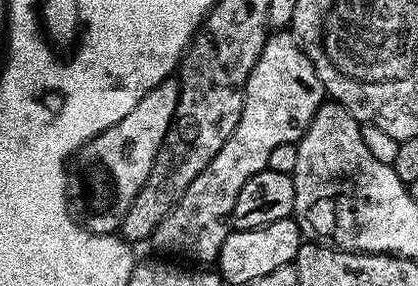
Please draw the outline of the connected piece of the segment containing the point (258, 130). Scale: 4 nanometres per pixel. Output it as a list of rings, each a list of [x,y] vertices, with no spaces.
[[[285,30],[274,31],[266,39],[263,50],[247,78],[244,93],[245,101],[235,130],[229,135],[227,142],[223,142],[219,154],[215,154],[211,162],[207,162],[199,178],[195,178],[195,182],[191,182],[191,186],[183,190],[183,198],[179,198],[177,205],[167,213],[163,222],[159,222],[159,226],[152,234],[151,244],[162,248],[166,252],[164,253],[166,257],[176,258],[181,262],[194,260],[197,264],[193,264],[197,266],[212,265],[223,242],[229,237],[231,231],[229,215],[235,206],[235,198],[239,198],[239,190],[243,190],[243,186],[247,183],[247,178],[255,178],[255,174],[268,168],[271,150],[275,150],[275,146],[296,144],[300,140],[302,134],[309,129],[311,118],[321,108],[327,96],[325,87],[321,85],[321,79],[315,74],[315,66],[305,57],[301,45]]]

